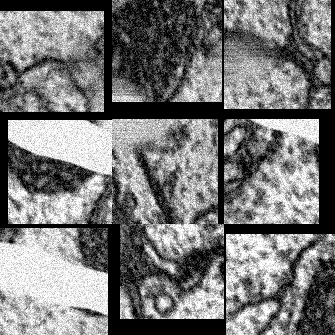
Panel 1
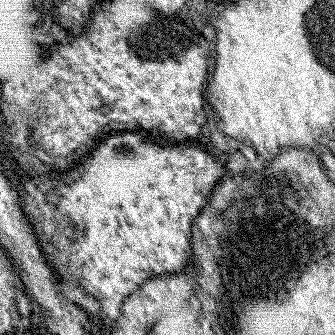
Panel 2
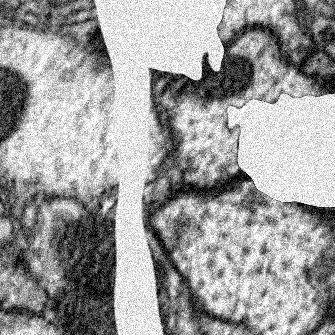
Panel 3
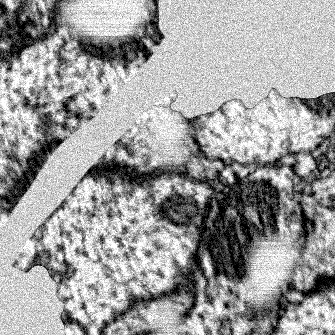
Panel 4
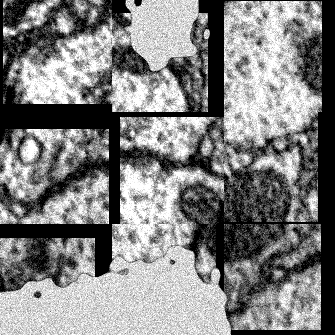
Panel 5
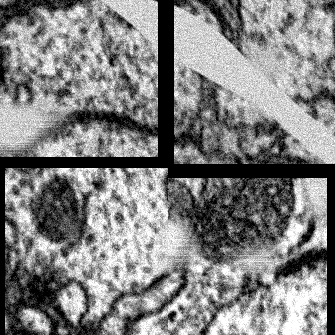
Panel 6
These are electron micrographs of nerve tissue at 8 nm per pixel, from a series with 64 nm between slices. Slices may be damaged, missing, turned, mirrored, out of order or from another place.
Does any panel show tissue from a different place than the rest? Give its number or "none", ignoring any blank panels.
none

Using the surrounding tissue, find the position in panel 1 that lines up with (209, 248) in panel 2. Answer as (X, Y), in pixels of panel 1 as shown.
(313, 271)

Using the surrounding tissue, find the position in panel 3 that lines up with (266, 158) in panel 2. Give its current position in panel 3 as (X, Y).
(91, 209)

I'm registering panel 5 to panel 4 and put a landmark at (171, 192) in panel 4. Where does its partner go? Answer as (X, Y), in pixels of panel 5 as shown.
(195, 185)

